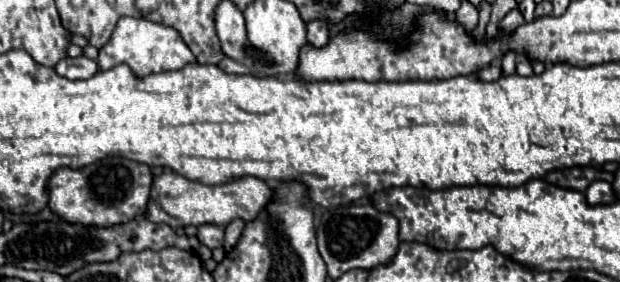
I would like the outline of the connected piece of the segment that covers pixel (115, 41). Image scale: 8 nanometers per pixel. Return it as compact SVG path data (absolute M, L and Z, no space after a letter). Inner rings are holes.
M122 16L116 22L116 28L114 28L108 44L104 44L98 50L98 68L100 70L108 70L116 64L128 64L138 76L158 74L158 72L166 72L166 70L180 70L188 62L194 62L194 54L182 42L180 34L174 28L150 22L146 18Z

